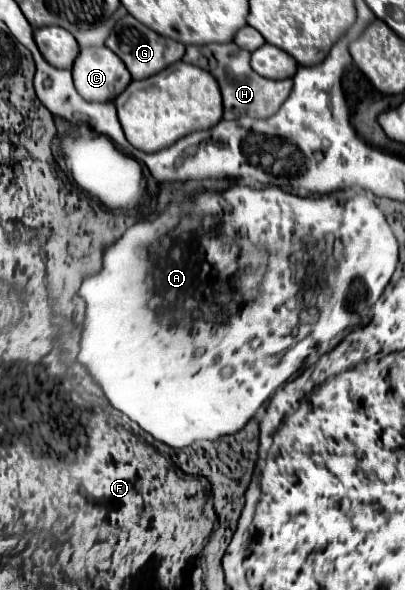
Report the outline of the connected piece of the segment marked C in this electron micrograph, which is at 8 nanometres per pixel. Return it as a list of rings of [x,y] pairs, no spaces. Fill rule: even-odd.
[[[84,47],[74,61],[76,91],[88,101],[114,99],[130,81],[128,69],[108,47]]]

